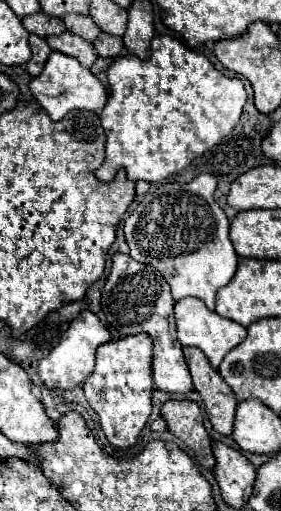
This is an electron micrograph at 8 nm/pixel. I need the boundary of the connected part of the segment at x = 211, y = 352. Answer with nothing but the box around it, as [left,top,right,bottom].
[175,297,247,369]

